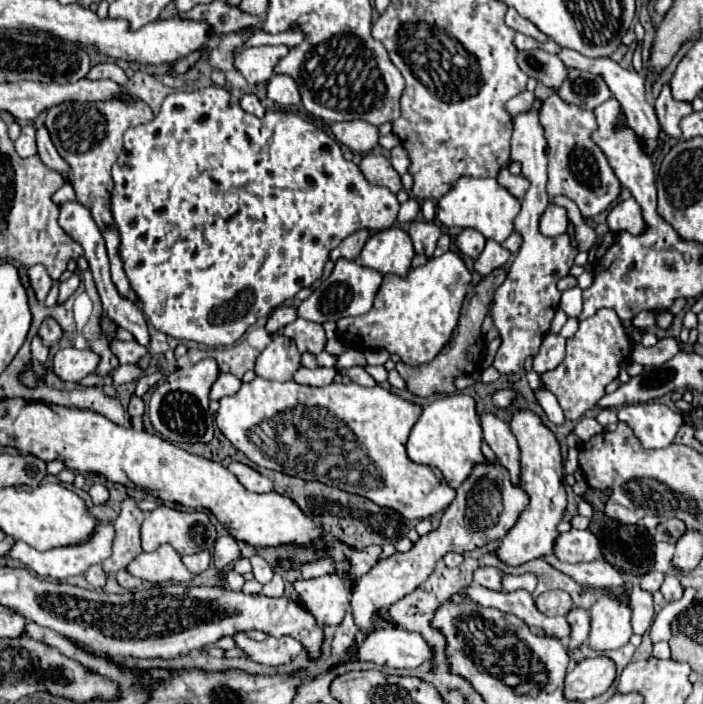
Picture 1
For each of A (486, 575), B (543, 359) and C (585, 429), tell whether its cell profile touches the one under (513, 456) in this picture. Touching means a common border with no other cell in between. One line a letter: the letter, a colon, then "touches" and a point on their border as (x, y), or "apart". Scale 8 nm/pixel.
A: apart
B: apart
C: apart

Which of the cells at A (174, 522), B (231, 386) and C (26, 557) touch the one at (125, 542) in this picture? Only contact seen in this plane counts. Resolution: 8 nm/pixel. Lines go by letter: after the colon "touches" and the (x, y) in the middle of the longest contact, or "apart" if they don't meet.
A: touches (140, 534)
B: apart
C: touches (111, 545)

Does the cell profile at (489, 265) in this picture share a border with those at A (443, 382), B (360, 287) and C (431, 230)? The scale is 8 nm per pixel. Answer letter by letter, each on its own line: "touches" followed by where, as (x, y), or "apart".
A: touches (495, 268)
B: apart
C: apart

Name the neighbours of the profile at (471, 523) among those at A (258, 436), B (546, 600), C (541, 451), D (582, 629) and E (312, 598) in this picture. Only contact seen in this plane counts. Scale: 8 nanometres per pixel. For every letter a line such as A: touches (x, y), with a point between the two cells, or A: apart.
A: touches (451, 501)
B: apart
C: touches (520, 512)
D: apart
E: touches (350, 595)

